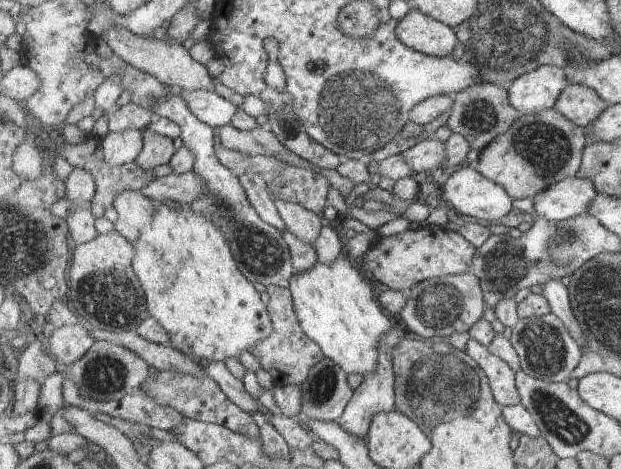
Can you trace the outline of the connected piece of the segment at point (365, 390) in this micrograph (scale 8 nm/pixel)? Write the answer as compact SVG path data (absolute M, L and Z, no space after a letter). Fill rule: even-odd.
M395 317L393 320L392 330L384 340L380 342L380 362L379 369L376 374L364 374L364 380L355 390L352 401L348 404L347 410L344 412L343 418L340 418L340 426L344 428L348 434L358 436L366 440L368 432L371 428L372 420L378 413L392 412L396 408L396 392L395 392L395 367L392 364L394 360L394 350L396 346L404 340L408 335L408 329L403 325L400 319Z

